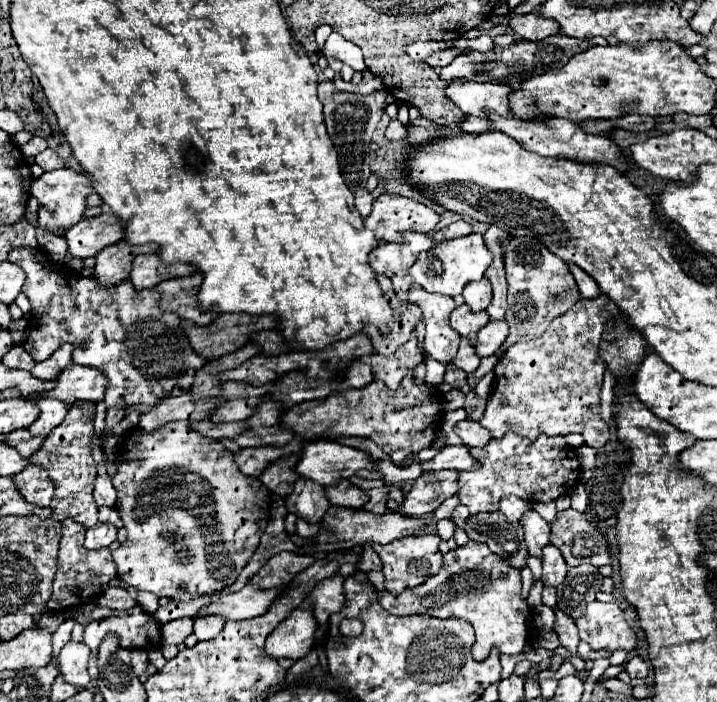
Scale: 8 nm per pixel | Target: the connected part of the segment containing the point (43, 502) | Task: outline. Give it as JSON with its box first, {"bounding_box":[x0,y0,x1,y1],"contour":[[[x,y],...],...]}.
{"bounding_box":[13,465,55,507],"contour":[[[29,465],[25,471],[13,475],[13,481],[17,483],[17,489],[21,495],[39,507],[49,507],[55,491],[55,483],[49,479],[47,471],[39,465]]]}

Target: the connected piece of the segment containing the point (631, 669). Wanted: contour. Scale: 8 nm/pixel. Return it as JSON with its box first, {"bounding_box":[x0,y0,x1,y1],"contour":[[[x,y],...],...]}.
{"bounding_box":[625,655,649,679],"contour":[[[637,655],[631,657],[631,659],[625,663],[625,671],[629,673],[631,679],[635,679],[635,677],[647,677],[647,673],[649,673],[645,661],[643,661],[641,657],[637,657]]]}

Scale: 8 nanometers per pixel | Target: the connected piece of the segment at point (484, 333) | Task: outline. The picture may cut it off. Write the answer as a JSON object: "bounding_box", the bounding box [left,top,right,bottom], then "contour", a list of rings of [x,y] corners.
{"bounding_box":[475,321,509,357],"contour":[[[489,321],[481,331],[477,333],[477,343],[475,351],[481,357],[491,357],[507,339],[509,335],[509,325],[507,321]]]}

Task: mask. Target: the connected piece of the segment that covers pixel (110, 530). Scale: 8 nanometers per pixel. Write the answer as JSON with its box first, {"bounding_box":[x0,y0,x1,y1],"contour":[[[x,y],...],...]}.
{"bounding_box":[85,523,117,549],"contour":[[[97,523],[95,527],[87,529],[85,547],[87,549],[103,549],[117,541],[117,527],[111,523]]]}

